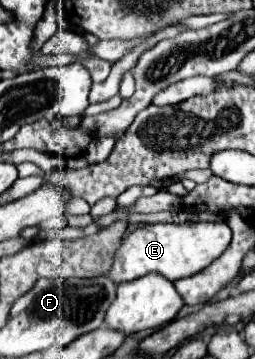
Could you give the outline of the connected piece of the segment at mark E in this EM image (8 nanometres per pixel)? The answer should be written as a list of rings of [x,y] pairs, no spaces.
[[[189,221],[189,223],[155,223],[141,225],[123,237],[119,249],[115,251],[111,271],[107,277],[119,285],[125,281],[139,279],[147,273],[161,273],[169,281],[191,277],[205,269],[213,259],[217,259],[225,247],[231,243],[231,229],[225,221]]]

